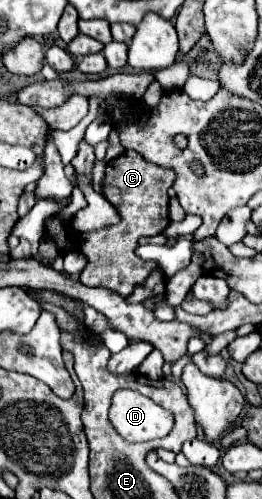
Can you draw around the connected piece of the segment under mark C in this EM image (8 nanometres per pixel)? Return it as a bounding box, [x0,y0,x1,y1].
[80,150,174,298]

